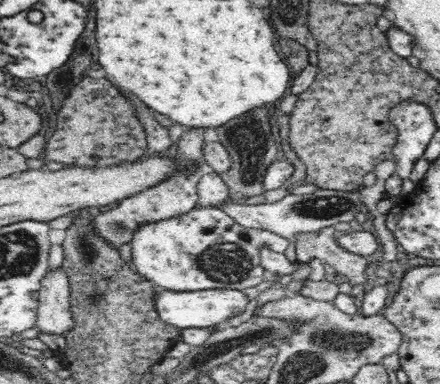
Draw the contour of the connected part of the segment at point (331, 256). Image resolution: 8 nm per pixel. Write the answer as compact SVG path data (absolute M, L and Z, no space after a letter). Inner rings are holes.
M333 226L324 227L319 232L298 233L296 240L296 261L307 263L311 259L321 259L345 276L351 285L367 283L366 269L370 258L349 253L335 238Z

